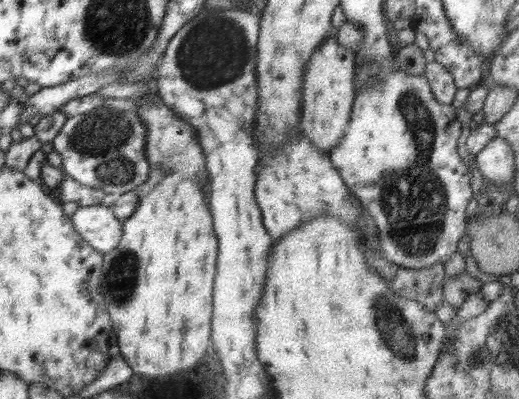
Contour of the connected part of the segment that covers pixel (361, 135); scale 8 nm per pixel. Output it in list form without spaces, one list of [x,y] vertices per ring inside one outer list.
[[[395,61],[393,69],[381,70],[381,76],[379,76],[379,82],[371,84],[369,88],[365,90],[359,90],[357,95],[354,96],[353,106],[351,106],[351,114],[349,114],[349,122],[347,122],[347,130],[345,134],[341,136],[339,144],[331,150],[329,157],[333,167],[339,170],[339,175],[342,177],[349,193],[353,193],[361,203],[361,206],[373,216],[377,228],[379,228],[379,244],[381,244],[382,255],[385,259],[407,269],[423,269],[431,267],[437,263],[445,265],[447,260],[451,257],[451,254],[457,250],[457,245],[461,241],[464,232],[466,231],[465,218],[467,215],[467,205],[473,197],[473,191],[471,189],[470,171],[467,169],[467,165],[463,159],[459,157],[457,152],[457,139],[461,135],[461,131],[447,131],[447,125],[457,117],[457,109],[452,104],[439,103],[433,96],[431,86],[427,78],[421,75],[409,75],[407,72],[399,69],[399,63]]]

